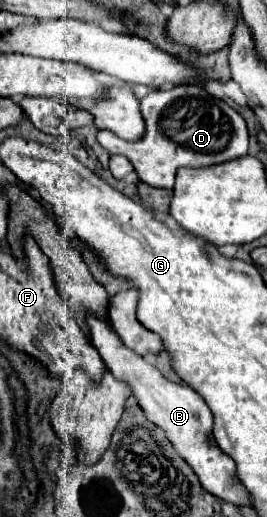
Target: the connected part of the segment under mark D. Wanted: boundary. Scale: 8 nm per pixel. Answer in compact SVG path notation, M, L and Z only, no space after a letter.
M184 85L184 87L172 87L168 91L164 89L152 89L142 101L140 101L140 111L146 123L146 133L138 141L124 141L116 137L110 131L98 131L96 141L110 153L110 155L124 155L130 159L134 165L140 181L152 185L152 187L162 187L162 189L172 189L174 187L174 173L178 167L208 167L208 165L218 165L226 163L238 157L244 157L248 151L248 129L244 119L222 99L216 99L208 95L206 91L194 87L194 85Z

